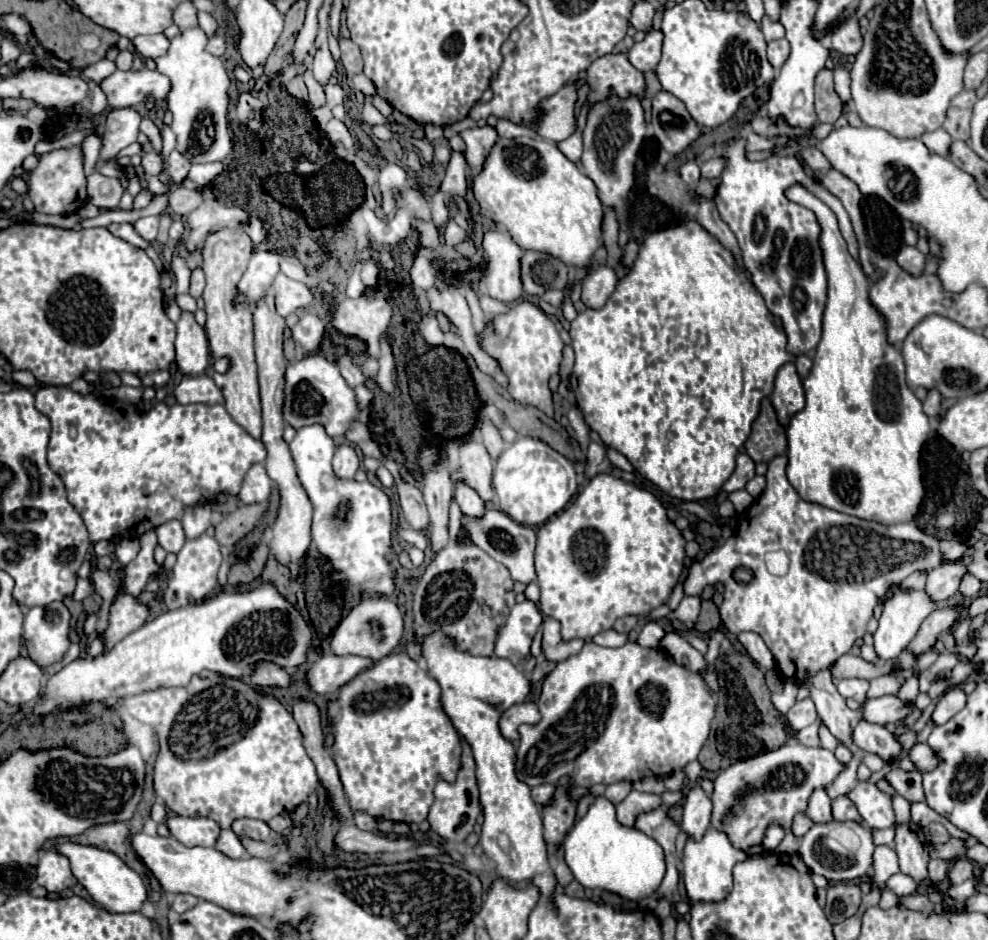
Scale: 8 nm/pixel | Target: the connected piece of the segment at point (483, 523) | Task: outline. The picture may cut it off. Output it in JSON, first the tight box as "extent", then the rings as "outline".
{"extent":[461,508,535,584],"outline":[[[489,508],[483,516],[479,518],[471,518],[471,516],[463,516],[461,518],[463,528],[467,530],[471,542],[475,546],[479,546],[481,550],[485,550],[491,558],[495,558],[497,562],[501,562],[509,572],[513,580],[519,580],[523,584],[533,582],[535,576],[535,568],[533,568],[533,552],[535,552],[535,532],[529,526],[521,526],[515,520],[511,520],[505,512]]]}

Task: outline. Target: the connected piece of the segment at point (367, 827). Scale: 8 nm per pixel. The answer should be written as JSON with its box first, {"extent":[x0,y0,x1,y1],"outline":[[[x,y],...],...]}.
{"extent":[355,812,377,832],"outline":[[[357,812],[355,814],[355,826],[359,830],[365,830],[365,832],[375,832],[377,830],[377,820],[373,816],[367,816],[367,814]]]}

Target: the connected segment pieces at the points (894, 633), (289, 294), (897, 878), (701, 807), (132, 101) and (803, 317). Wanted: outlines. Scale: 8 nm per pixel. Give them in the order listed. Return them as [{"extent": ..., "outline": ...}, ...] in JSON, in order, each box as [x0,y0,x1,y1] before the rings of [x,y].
[{"extent":[873,588,941,660],"outline":[[[907,588],[907,590],[895,590],[893,596],[889,596],[883,602],[883,616],[879,618],[879,628],[873,634],[875,638],[875,652],[879,654],[881,660],[889,660],[889,658],[897,658],[901,654],[901,650],[905,650],[911,640],[915,638],[917,630],[921,628],[923,620],[941,608],[941,602],[929,598],[929,594],[925,590],[915,590],[915,588]]]},{"extent":[273,274,313,316],"outline":[[[279,274],[275,278],[273,292],[275,292],[275,302],[277,302],[277,312],[281,316],[289,316],[299,308],[309,306],[313,300],[313,294],[307,284],[291,280],[285,274]]]},{"extent":[887,874,918,897],"outline":[[[904,874],[891,876],[889,882],[887,882],[887,886],[889,886],[889,890],[893,890],[898,897],[912,895],[918,888],[918,885],[913,879]]]},{"extent":[681,786,713,840],"outline":[[[695,786],[693,790],[689,790],[689,794],[685,798],[687,798],[687,802],[683,806],[681,830],[685,830],[689,836],[695,836],[695,840],[699,840],[699,836],[703,836],[703,832],[711,824],[713,802],[701,786]]]},{"extent":[99,66,171,108],"outline":[[[143,66],[141,70],[129,72],[115,70],[99,86],[105,92],[109,106],[131,108],[143,104],[151,94],[155,100],[165,100],[171,82],[161,72]]]},{"extent":[715,138,859,356],"outline":[[[737,138],[731,146],[723,146],[723,156],[729,164],[721,174],[721,184],[715,194],[719,214],[735,232],[743,254],[743,266],[751,274],[751,280],[763,296],[769,312],[783,320],[787,332],[787,352],[793,356],[809,354],[821,340],[821,320],[827,302],[827,276],[819,248],[819,224],[811,210],[789,202],[783,192],[787,186],[799,182],[825,202],[837,214],[839,226],[845,228],[849,252],[859,258],[849,214],[839,198],[803,172],[795,156],[771,156],[761,162],[751,162],[745,158],[743,138]]]}]

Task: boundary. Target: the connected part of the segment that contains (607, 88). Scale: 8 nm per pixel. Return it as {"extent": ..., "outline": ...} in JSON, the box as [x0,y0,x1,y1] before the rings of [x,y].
{"extent":[587,54,645,104],"outline":[[[625,54],[601,56],[589,66],[587,74],[589,74],[587,82],[591,86],[589,92],[591,104],[607,98],[609,94],[643,96],[643,88],[645,88],[643,74],[627,60]]]}

